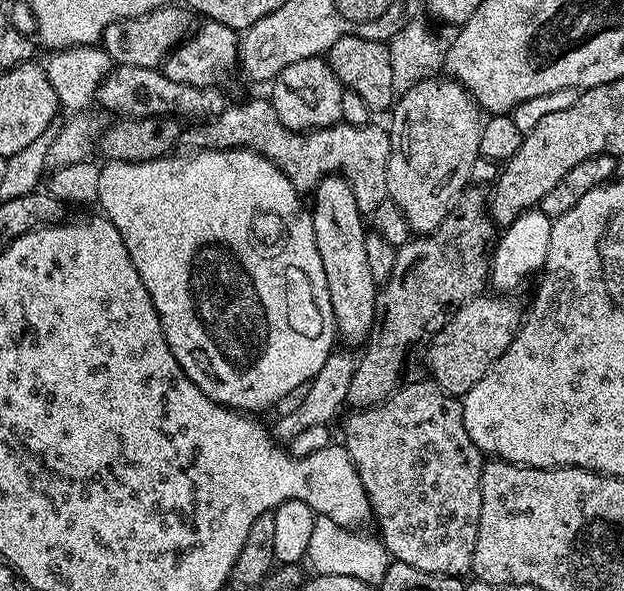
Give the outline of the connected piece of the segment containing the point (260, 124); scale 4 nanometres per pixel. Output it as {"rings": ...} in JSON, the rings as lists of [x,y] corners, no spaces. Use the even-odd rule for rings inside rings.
{"rings":[[[257,98],[240,106],[228,105],[218,119],[219,138],[224,147],[242,148],[268,158],[300,192],[314,192],[323,179],[332,176],[343,178],[351,186],[357,208],[369,216],[387,199],[387,173],[391,136],[376,124],[349,126],[340,124],[325,130],[300,132],[285,128],[270,101]]]}

